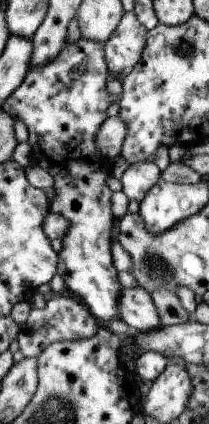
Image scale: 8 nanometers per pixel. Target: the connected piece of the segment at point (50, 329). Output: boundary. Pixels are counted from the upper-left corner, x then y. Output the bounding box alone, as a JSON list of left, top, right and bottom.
[18,295,101,358]

